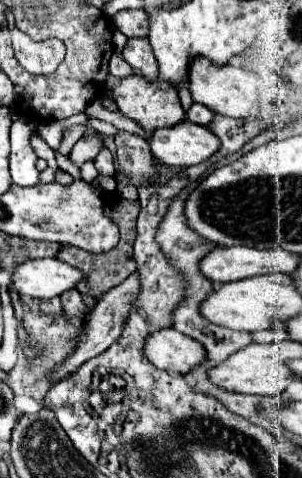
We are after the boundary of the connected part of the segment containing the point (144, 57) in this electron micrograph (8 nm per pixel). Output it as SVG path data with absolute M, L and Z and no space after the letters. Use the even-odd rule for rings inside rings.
M128 39L124 51L122 51L126 63L136 69L146 81L156 81L158 79L158 65L156 65L156 57L150 49L150 41L148 39Z

